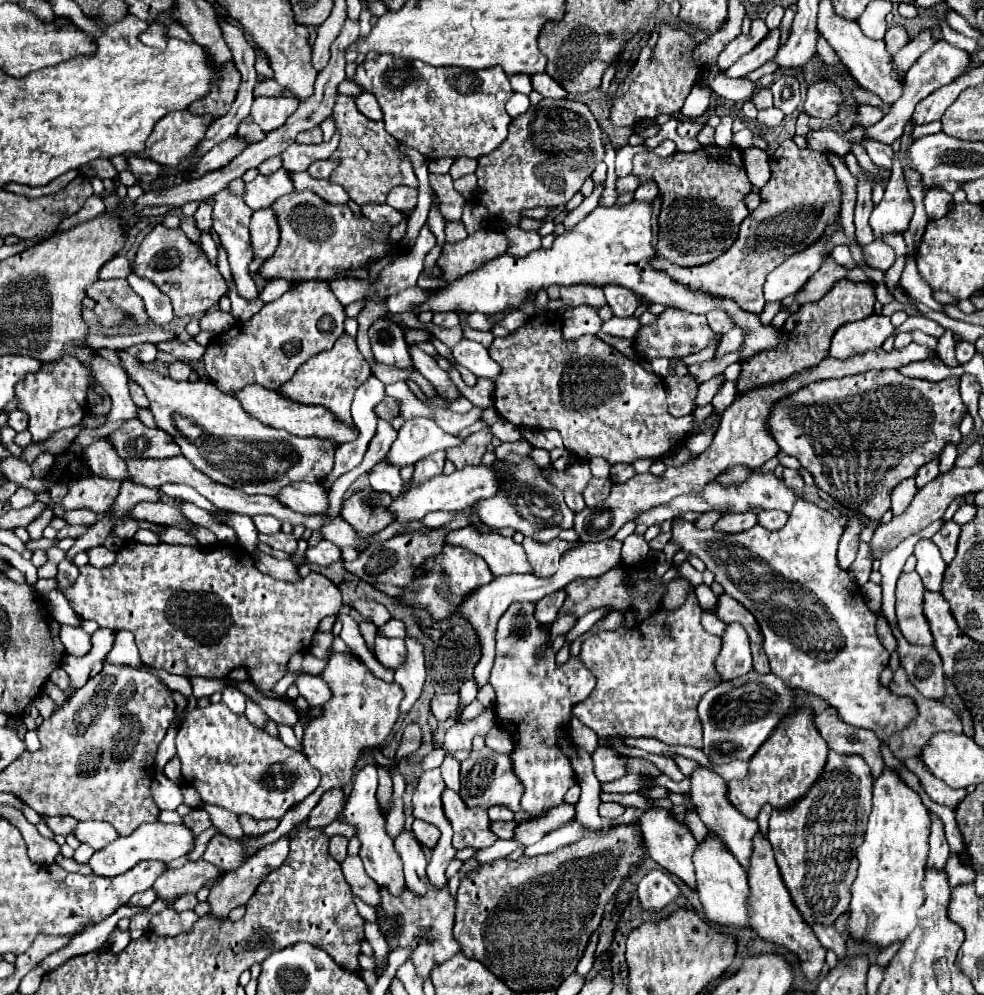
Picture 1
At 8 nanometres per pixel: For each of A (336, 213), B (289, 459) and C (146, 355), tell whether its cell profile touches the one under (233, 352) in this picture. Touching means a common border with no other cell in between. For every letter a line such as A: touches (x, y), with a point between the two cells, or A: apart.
A: touches (310, 279)
B: touches (219, 389)
C: apart

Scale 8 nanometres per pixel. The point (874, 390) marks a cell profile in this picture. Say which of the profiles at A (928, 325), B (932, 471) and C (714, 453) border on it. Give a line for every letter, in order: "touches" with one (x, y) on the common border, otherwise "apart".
A: apart
B: touches (923, 465)
C: touches (809, 385)

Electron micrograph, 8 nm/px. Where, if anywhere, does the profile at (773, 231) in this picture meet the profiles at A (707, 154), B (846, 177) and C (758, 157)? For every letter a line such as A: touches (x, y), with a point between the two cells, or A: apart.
A: touches (711, 259)
B: touches (838, 182)
C: touches (770, 172)

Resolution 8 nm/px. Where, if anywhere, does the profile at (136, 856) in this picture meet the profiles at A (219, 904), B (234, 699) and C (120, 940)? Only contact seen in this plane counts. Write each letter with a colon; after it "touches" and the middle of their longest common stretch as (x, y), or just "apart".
A: apart
B: apart
C: apart

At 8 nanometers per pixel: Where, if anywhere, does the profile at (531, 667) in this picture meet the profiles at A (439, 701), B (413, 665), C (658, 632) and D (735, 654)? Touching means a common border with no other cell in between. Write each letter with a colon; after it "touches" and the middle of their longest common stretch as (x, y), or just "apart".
A: apart
B: apart
C: touches (592, 688)
D: apart

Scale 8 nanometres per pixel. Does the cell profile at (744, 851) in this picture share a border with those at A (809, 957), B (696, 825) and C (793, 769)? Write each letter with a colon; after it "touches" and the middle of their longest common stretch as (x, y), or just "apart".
A: touches (752, 851)
B: touches (699, 817)
C: touches (735, 806)

